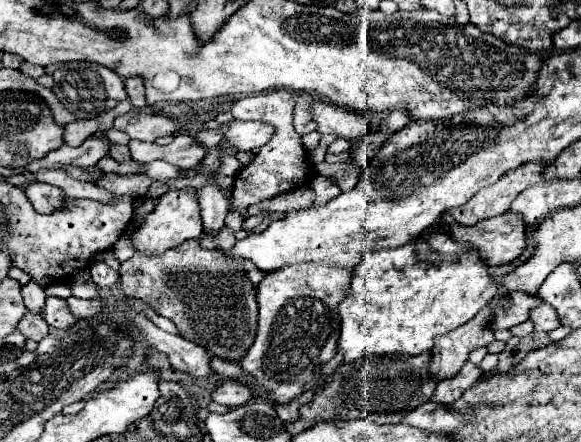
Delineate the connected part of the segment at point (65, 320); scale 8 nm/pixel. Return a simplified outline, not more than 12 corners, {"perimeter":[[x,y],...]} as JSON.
{"perimeter":[[47,297],[45,321],[57,331],[77,323],[65,299]]}

